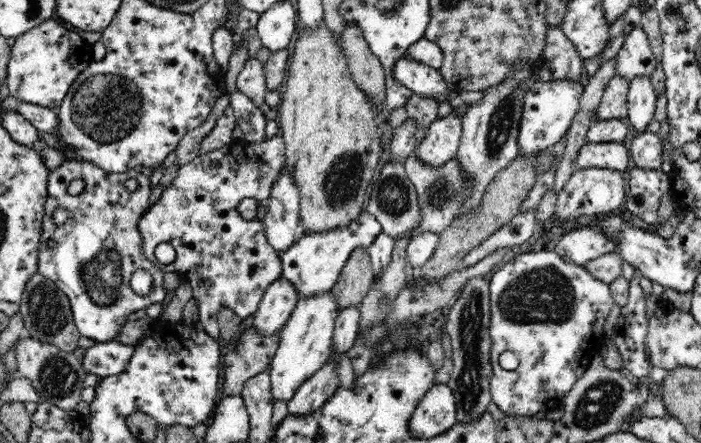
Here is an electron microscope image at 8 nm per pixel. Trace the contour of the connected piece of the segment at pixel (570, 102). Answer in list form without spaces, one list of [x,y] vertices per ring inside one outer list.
[[[585,76],[580,79],[538,80],[532,83],[524,100],[524,111],[518,134],[518,154],[540,153],[567,134],[577,116],[585,83]]]

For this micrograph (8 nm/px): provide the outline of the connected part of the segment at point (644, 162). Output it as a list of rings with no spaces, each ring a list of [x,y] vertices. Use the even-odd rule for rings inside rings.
[[[634,133],[627,141],[636,168],[658,170],[662,164],[662,145],[657,133]]]

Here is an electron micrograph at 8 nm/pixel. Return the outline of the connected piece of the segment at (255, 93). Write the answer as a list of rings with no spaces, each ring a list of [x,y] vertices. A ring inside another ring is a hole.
[[[256,57],[248,58],[238,75],[236,82],[238,91],[250,97],[258,107],[264,103],[264,94],[267,92],[265,84],[265,72],[262,62],[259,62]]]

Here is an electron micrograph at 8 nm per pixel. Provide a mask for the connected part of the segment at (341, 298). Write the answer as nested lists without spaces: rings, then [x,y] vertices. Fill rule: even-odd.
[[[367,247],[355,248],[331,288],[332,295],[338,301],[338,309],[358,307],[373,278],[374,267],[370,261],[369,250]]]

